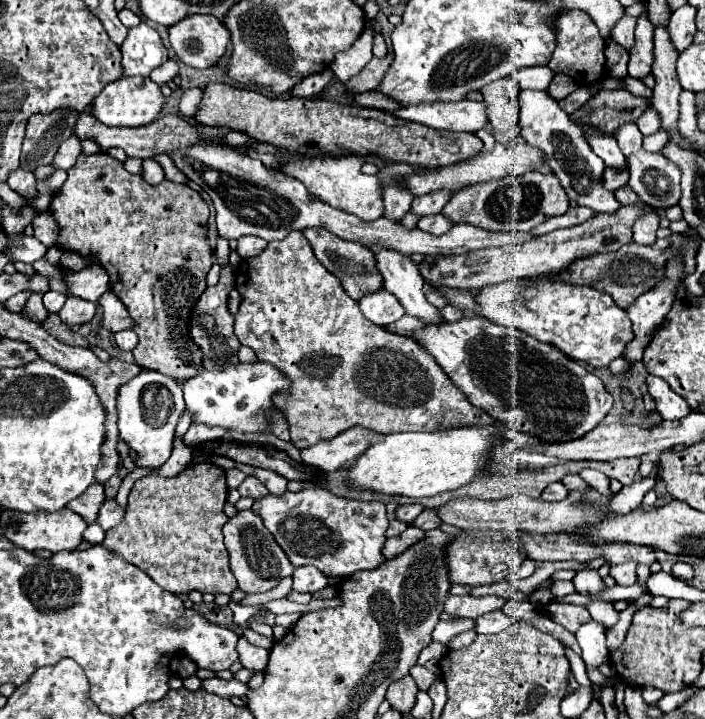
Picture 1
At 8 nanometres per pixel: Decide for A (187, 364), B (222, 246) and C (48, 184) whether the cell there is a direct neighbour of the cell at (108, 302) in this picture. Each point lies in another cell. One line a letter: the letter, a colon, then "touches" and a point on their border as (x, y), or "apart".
A: touches (125, 307)
B: apart
C: apart

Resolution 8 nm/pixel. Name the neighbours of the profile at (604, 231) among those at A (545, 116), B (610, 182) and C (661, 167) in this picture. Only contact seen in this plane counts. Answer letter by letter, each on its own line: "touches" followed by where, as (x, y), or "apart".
A: touches (608, 211)
B: apart
C: touches (650, 205)

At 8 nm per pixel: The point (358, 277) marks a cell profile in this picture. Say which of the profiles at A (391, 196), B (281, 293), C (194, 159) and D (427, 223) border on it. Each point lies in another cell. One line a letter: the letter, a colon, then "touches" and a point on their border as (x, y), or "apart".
A: apart
B: touches (327, 268)
C: touches (338, 236)
D: apart

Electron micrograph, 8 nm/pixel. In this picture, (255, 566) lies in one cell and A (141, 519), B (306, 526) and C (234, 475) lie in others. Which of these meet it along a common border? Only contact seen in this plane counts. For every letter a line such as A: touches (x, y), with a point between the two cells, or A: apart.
A: touches (228, 553)
B: touches (273, 537)
C: apart

